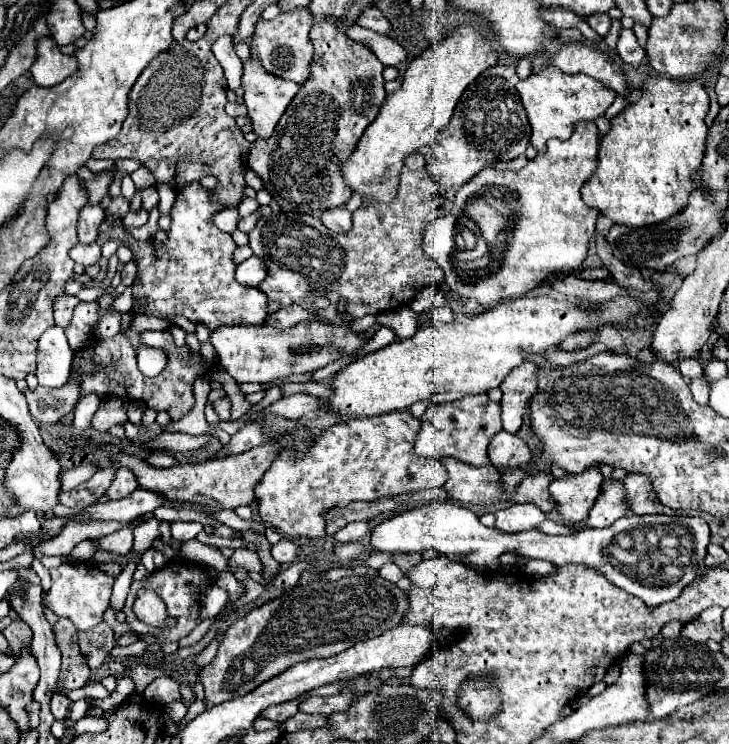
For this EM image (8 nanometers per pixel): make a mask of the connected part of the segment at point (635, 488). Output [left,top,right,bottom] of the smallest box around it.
[621,474,675,514]

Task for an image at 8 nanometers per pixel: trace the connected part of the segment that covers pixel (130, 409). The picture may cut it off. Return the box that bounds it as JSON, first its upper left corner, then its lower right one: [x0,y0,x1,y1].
[127,401,146,428]

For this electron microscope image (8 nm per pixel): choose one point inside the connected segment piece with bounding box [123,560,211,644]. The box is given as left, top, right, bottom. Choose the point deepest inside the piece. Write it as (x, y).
(180, 586)

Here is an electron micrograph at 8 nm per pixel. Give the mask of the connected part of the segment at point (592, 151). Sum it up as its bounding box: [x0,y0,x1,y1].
[423,122,599,308]

